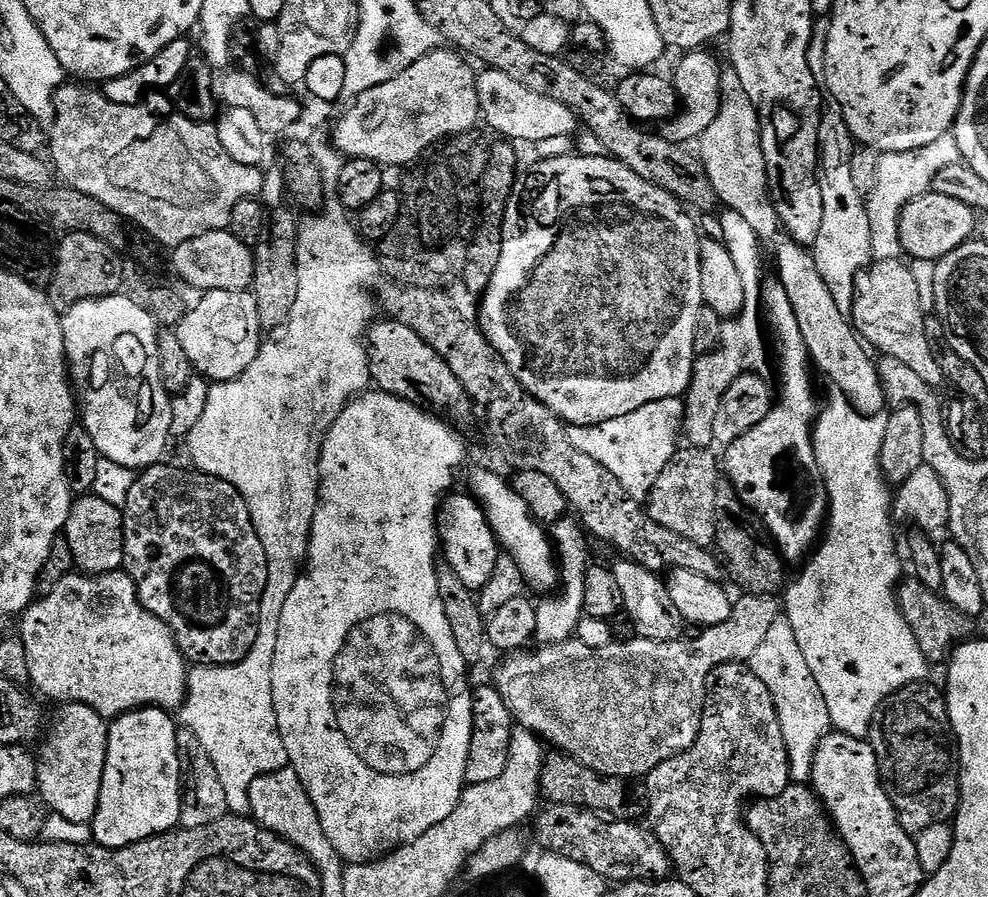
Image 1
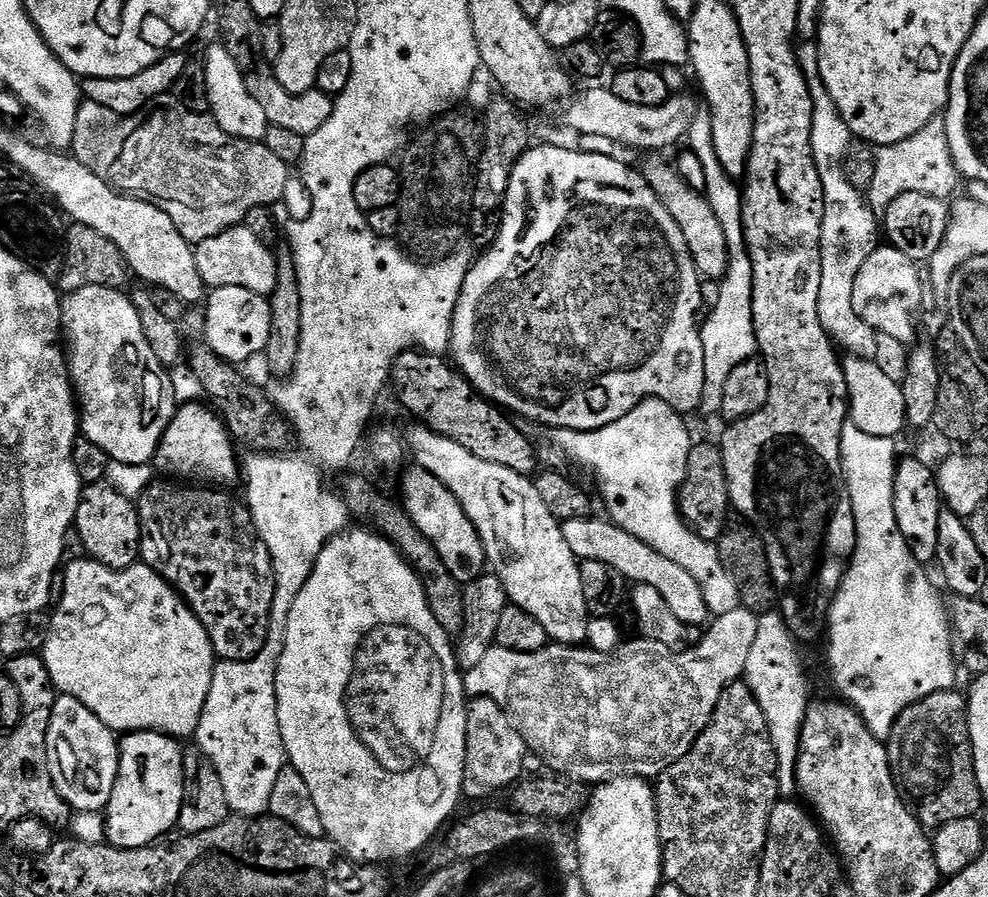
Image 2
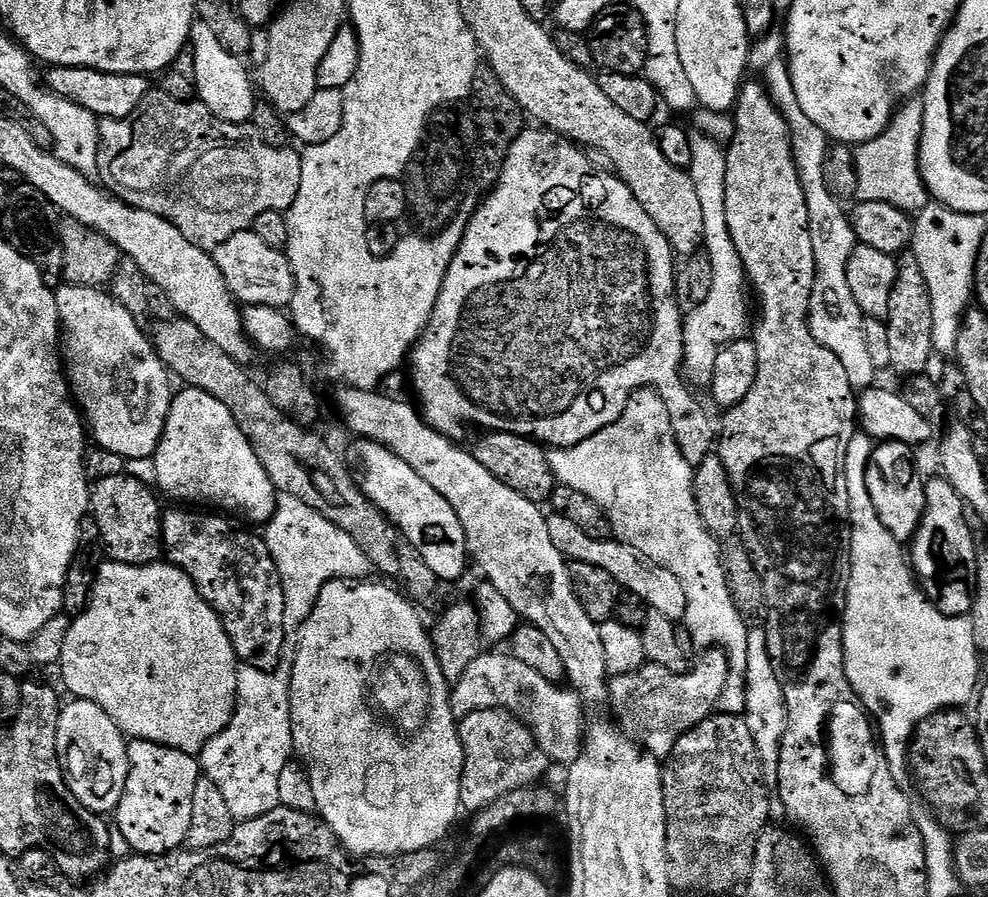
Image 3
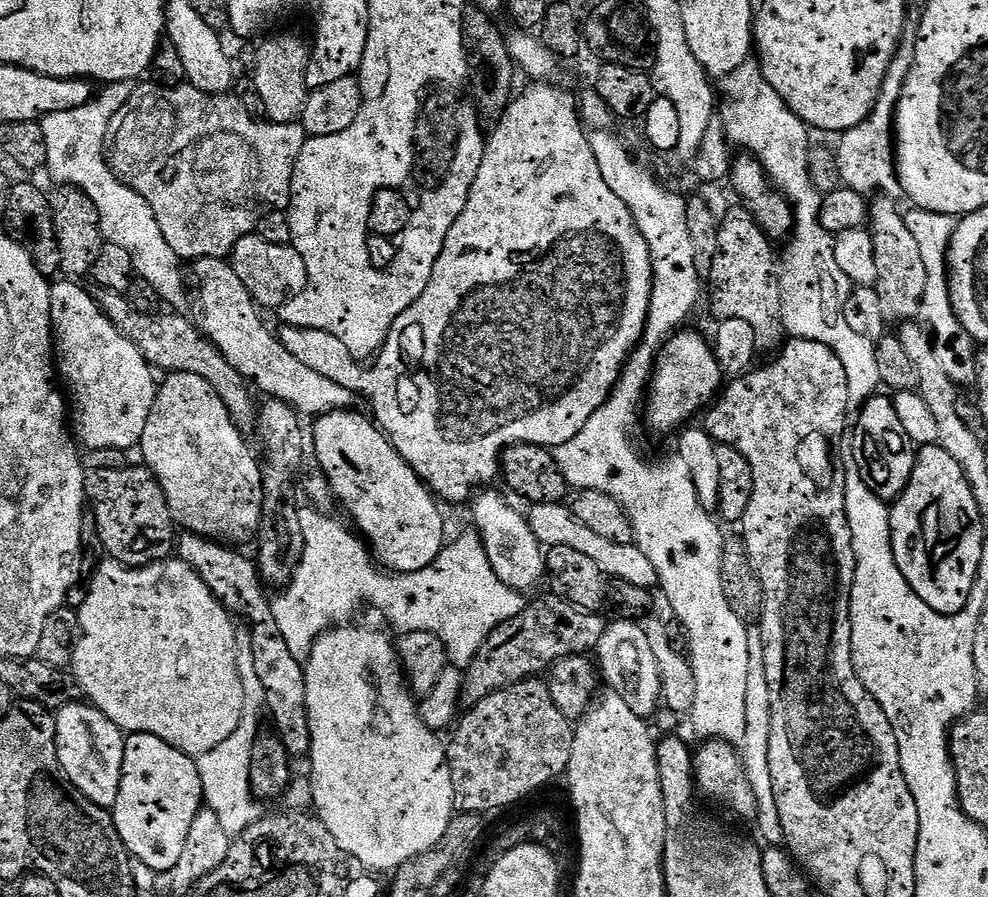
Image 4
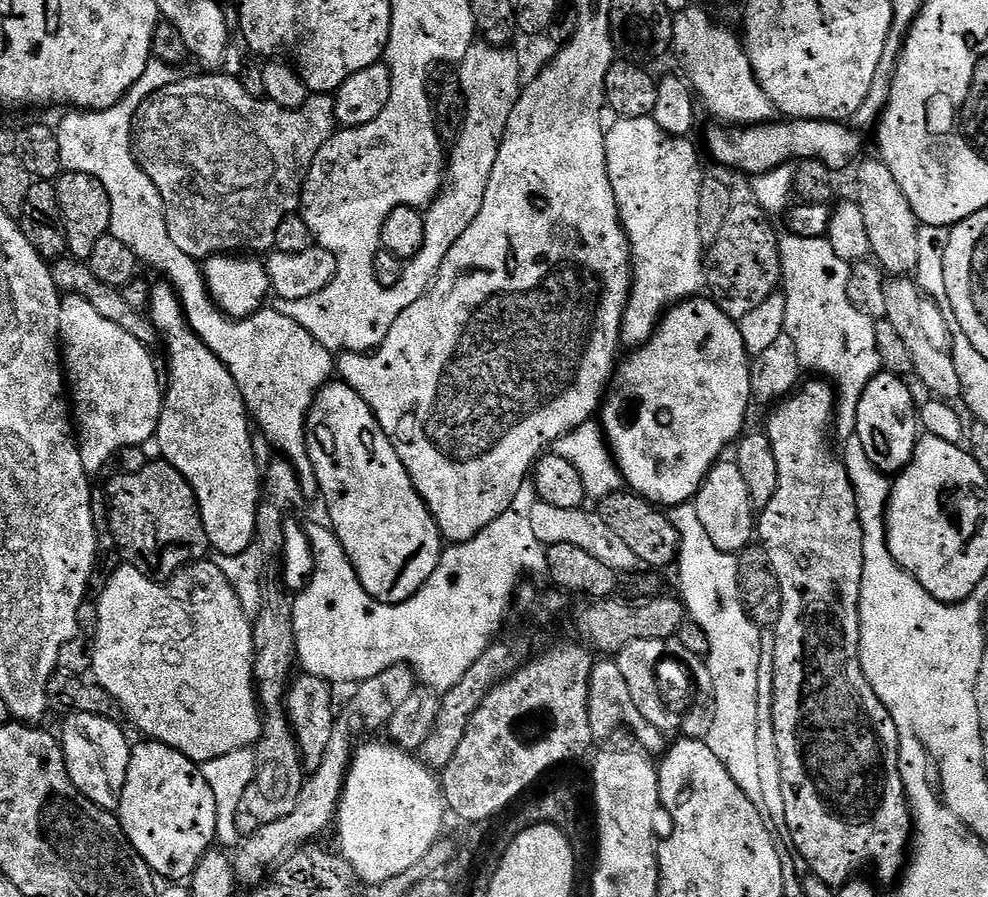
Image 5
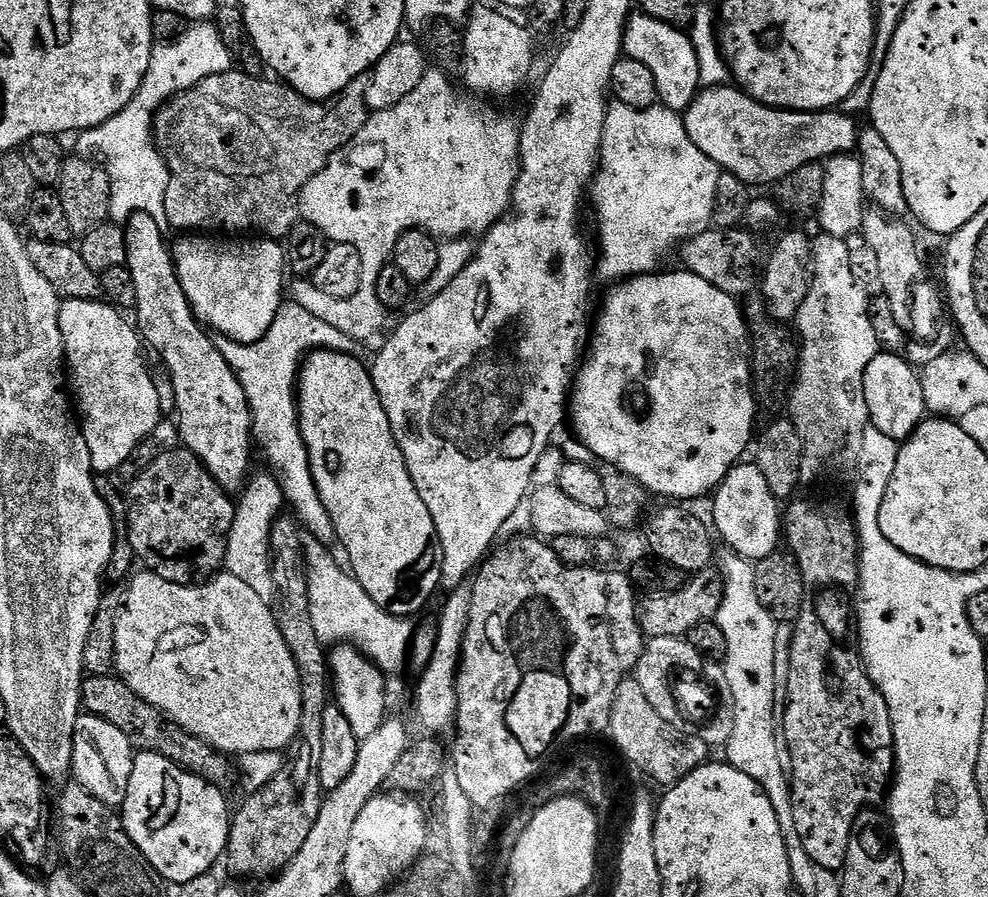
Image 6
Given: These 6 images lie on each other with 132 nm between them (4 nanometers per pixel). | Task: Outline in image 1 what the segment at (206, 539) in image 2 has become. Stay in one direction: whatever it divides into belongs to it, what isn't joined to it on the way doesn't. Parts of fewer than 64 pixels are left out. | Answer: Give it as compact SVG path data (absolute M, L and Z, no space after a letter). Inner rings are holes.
M161 462L137 475L122 509L123 571L136 583L142 606L172 631L185 660L196 666L237 664L250 654L258 638L260 599L268 573L266 550L262 550L242 494L230 482L185 468L171 468L168 462Z

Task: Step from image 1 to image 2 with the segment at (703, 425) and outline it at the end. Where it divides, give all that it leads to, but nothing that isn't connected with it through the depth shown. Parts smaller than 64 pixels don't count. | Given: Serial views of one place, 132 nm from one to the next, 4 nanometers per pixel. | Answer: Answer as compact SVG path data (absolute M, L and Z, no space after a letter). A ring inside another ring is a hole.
M697 111L694 122L688 131L686 144L704 167L706 188L703 193L707 196L714 214L718 214L718 222L726 234L728 269L724 275L723 283L725 285L736 284L736 296L728 290L722 291L706 320L707 326L714 330L704 328L700 331L703 346L704 384L702 402L698 410L700 414L715 417L722 406L725 384L729 380L729 375L742 362L751 359L758 350L752 308L754 270L748 257L748 247L744 241L744 223L742 222L744 198L742 188L733 177L726 174L726 170L722 170L722 162L718 162L718 154L714 151L712 119L708 116L707 111Z

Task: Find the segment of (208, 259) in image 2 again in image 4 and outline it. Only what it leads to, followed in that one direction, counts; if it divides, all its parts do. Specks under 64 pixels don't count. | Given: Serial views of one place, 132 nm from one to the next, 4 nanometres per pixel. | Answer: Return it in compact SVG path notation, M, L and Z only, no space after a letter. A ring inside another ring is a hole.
M253 234L242 238L230 257L232 269L242 278L242 286L250 290L253 300L261 309L283 309L308 284L307 264L298 250L286 244L275 244L266 237Z

